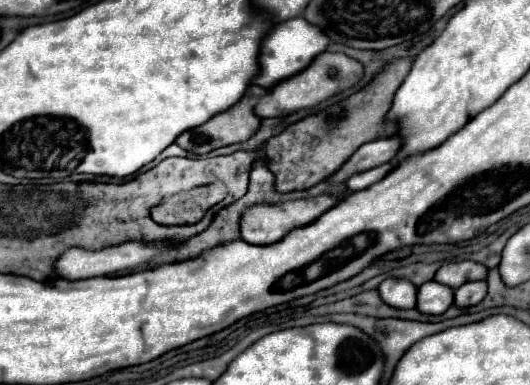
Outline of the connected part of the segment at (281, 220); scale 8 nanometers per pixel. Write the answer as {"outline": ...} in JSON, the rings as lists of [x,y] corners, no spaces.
{"outline":[[[321,194],[315,198],[303,198],[303,200],[291,200],[291,202],[281,202],[281,204],[253,204],[249,208],[243,210],[241,214],[241,238],[249,244],[257,244],[257,246],[265,246],[265,244],[275,244],[279,242],[285,234],[289,234],[293,228],[299,226],[307,226],[313,220],[317,220],[325,210],[329,210],[331,206],[335,206],[339,200],[339,196],[329,196],[329,194]]]}

